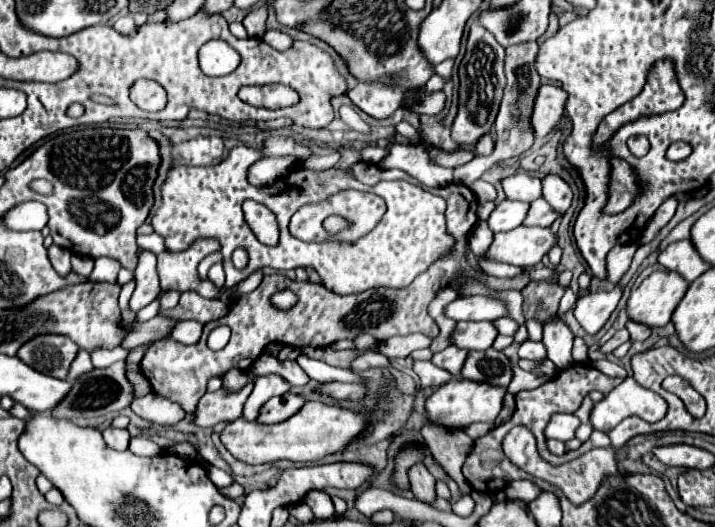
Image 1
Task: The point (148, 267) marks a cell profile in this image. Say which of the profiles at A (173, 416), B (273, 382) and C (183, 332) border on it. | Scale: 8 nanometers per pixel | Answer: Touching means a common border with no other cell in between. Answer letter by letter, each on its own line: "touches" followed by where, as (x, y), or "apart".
A: apart
B: apart
C: apart

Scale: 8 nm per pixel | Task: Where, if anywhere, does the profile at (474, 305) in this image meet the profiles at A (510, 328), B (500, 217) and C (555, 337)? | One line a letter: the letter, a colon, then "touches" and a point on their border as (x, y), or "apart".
A: touches (499, 318)
B: apart
C: apart

